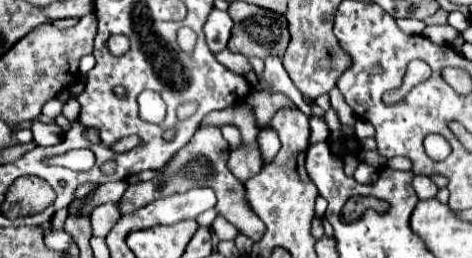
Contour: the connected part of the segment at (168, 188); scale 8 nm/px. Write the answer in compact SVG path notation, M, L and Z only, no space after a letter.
M206 125L200 127L196 131L196 135L190 139L190 143L180 149L180 155L176 155L176 159L172 159L172 163L168 163L168 167L162 169L162 175L146 181L146 183L136 183L130 185L126 189L126 193L120 199L120 213L132 213L138 207L144 207L148 203L152 203L158 197L166 197L166 195L174 195L174 193L184 193L188 189L194 187L212 187L218 195L218 211L220 215L224 215L234 227L238 227L246 237L252 237L252 241L260 241L266 227L260 221L260 217L252 215L250 207L246 207L246 199L244 199L244 185L228 171L226 161L228 161L228 143L224 141L220 127L214 125Z

